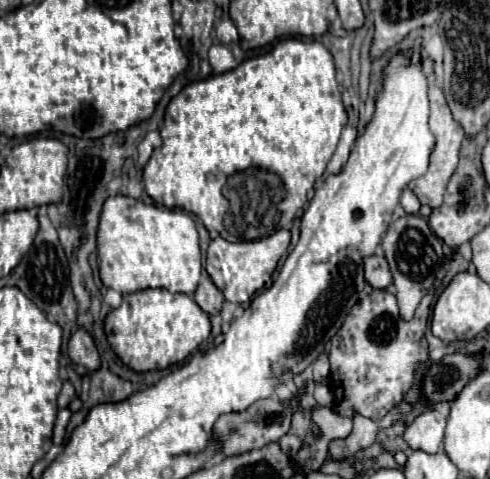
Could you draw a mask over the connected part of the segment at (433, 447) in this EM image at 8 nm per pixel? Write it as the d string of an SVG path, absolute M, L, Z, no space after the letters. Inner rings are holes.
M427 410L419 414L411 426L407 426L405 442L411 446L411 450L437 454L441 450L445 422L445 416L441 416L437 410Z

